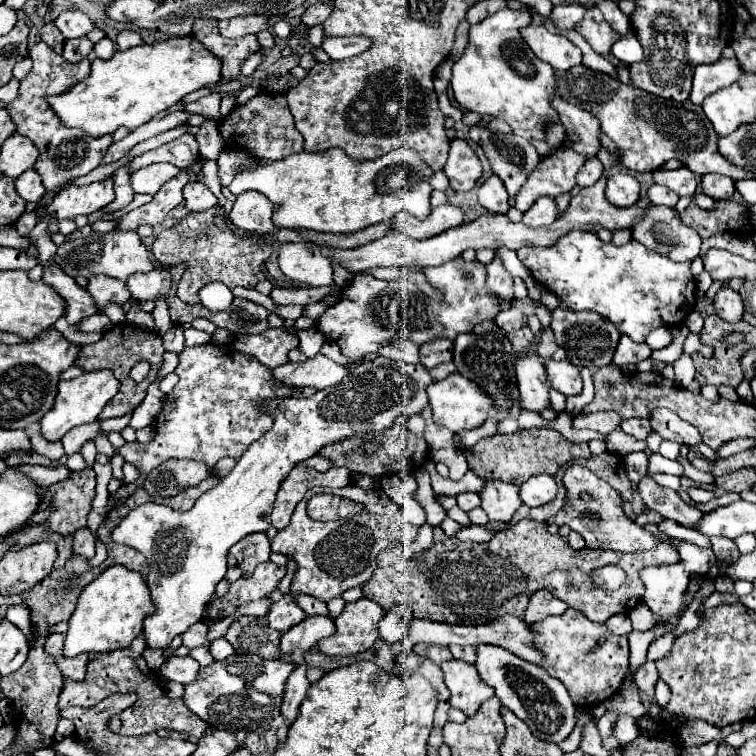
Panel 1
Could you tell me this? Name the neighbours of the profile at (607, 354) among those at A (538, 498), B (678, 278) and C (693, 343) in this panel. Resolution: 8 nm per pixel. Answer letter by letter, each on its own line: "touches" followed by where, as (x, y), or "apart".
A: apart
B: touches (593, 311)
C: apart

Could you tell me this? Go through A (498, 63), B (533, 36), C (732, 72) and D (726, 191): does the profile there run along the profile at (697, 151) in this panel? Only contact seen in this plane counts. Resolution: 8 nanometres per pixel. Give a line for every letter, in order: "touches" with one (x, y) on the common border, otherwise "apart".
A: touches (555, 82)
B: touches (569, 68)
C: touches (693, 103)
D: touches (719, 174)

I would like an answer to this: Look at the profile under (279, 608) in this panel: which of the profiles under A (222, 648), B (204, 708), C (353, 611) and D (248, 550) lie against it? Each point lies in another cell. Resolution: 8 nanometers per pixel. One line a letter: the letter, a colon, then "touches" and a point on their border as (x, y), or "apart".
A: apart
B: apart
C: apart
D: apart

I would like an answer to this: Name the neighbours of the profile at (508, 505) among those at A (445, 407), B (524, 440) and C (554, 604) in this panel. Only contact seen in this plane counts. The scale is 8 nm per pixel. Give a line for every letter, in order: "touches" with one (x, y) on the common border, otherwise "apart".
A: apart
B: touches (501, 481)
C: apart

